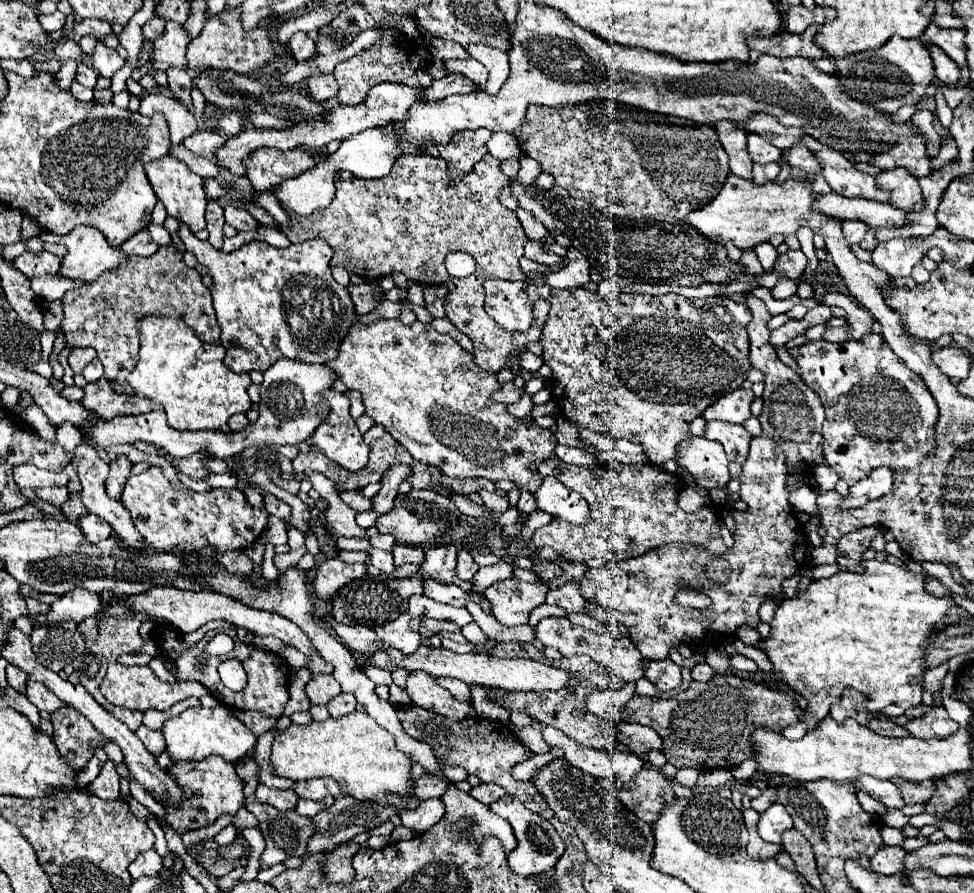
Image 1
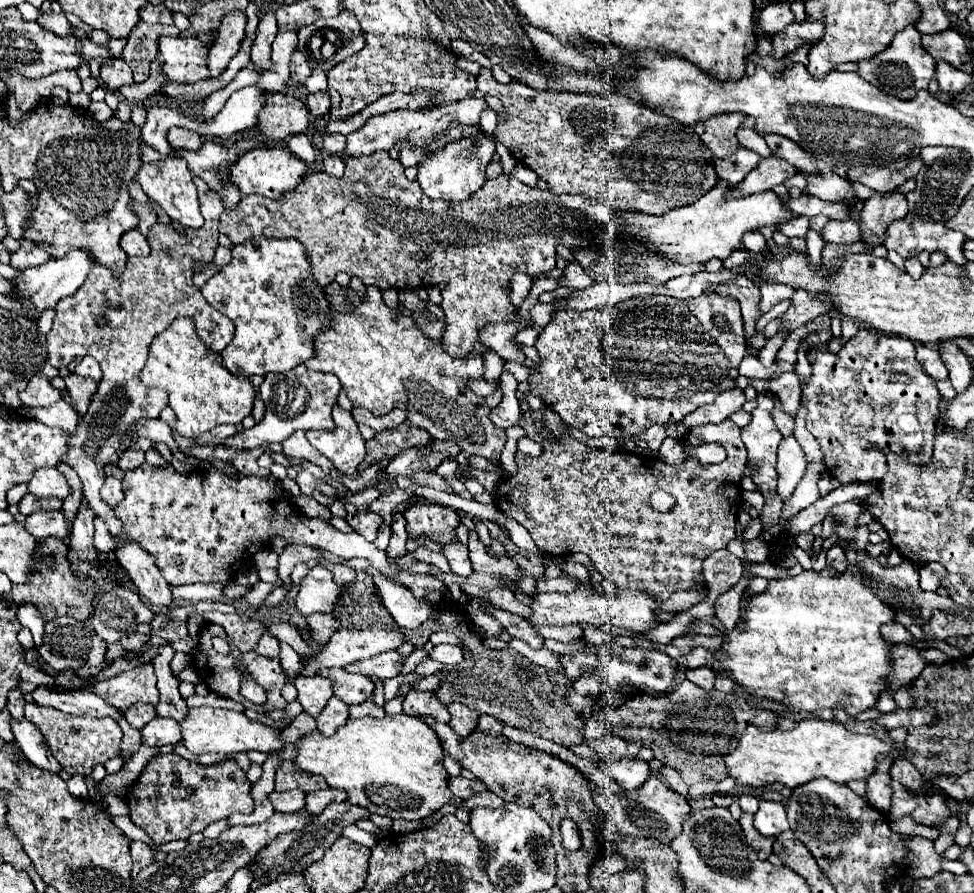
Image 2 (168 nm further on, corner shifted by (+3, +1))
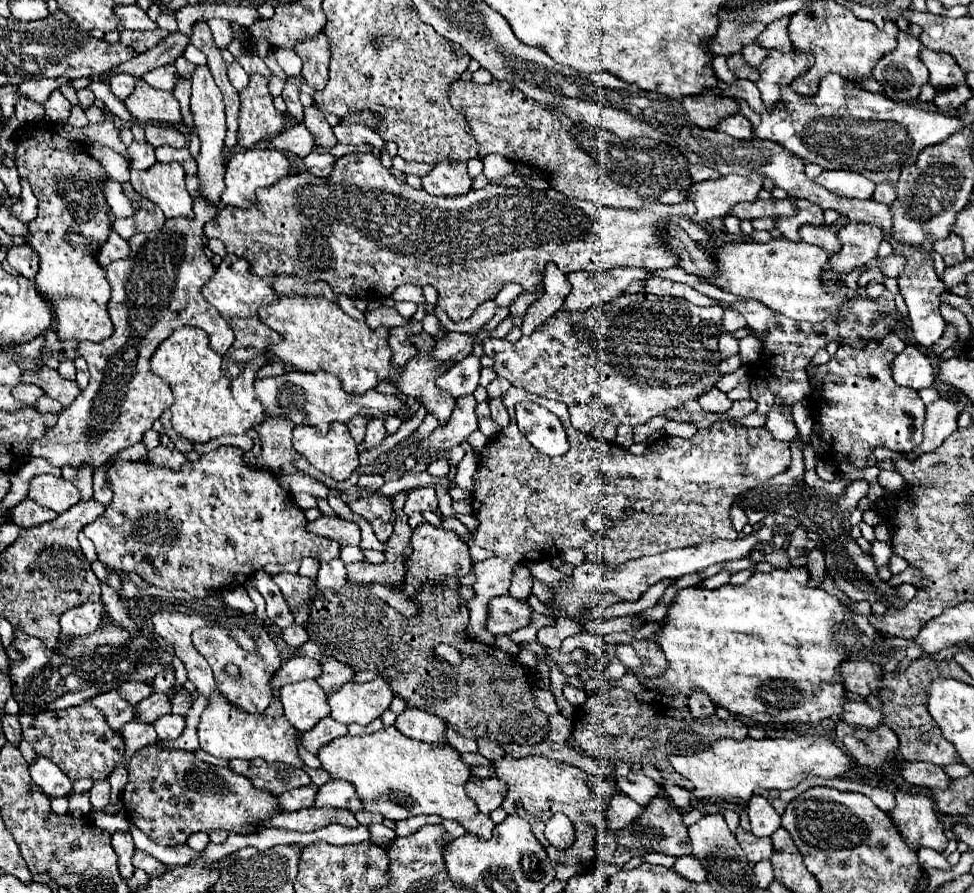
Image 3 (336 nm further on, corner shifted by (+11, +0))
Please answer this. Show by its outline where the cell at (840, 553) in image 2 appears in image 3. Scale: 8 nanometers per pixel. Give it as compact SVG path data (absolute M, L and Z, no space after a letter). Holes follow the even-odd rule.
M812 549L808 551L808 563L806 563L806 569L810 573L810 579L808 579L808 587L818 587L822 581L824 581L824 571L826 571L826 565L824 565L824 553L820 549Z

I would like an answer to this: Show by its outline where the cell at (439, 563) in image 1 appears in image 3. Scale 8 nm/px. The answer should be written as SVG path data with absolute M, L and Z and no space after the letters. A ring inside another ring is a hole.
M418 487L418 489L412 489L408 493L408 499L406 499L406 505L404 505L404 513L410 515L410 513L422 513L422 511L436 511L438 507L438 499L436 499L436 493L432 487Z

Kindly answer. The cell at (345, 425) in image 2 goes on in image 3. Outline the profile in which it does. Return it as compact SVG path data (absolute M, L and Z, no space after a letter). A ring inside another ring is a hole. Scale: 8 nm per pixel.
M332 423L328 433L322 435L316 427L310 427L310 425L298 425L294 427L292 431L292 447L302 455L306 457L318 471L322 471L324 475L336 479L336 481L346 481L354 471L356 467L360 465L358 463L358 451L356 451L356 443L354 439L350 437L350 431L344 423Z

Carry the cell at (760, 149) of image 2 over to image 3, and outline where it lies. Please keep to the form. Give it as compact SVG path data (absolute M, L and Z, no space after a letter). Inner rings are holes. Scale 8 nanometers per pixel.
M740 113L726 115L714 125L714 131L722 131L736 139L748 139L750 137L750 121Z

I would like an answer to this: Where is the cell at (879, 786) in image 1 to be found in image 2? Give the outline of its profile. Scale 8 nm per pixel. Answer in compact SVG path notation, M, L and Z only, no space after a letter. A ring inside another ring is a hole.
M894 780L890 782L890 786L892 786L894 818L912 816L918 824L932 826L932 824L944 822L950 816L948 806L944 804L942 796L938 796L938 794L926 794L926 798L918 796L918 794L910 794L902 784L898 784Z

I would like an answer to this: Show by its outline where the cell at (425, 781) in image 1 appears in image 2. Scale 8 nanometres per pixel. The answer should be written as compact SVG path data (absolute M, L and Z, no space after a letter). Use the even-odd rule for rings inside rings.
M450 776L448 786L456 794L456 798L460 798L460 800L466 800L470 794L486 790L486 786L480 780L466 780L462 776Z

